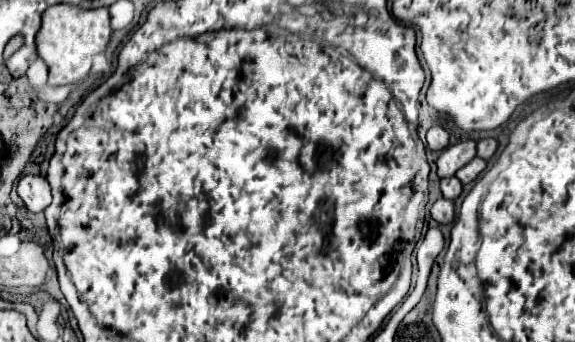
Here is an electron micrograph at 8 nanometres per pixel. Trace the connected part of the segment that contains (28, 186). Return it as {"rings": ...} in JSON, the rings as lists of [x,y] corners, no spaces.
{"rings":[[[26,175],[18,183],[18,195],[32,213],[42,213],[50,203],[52,203],[52,193],[50,185],[44,177],[32,177]]]}

